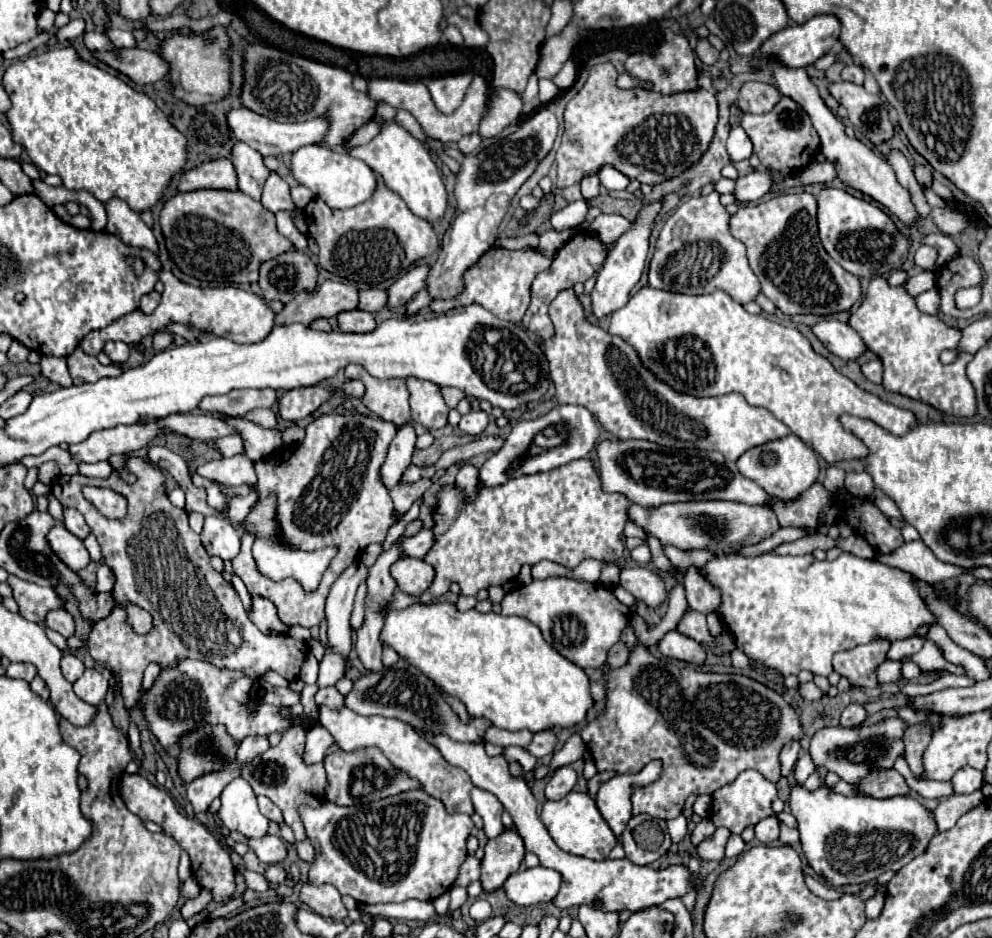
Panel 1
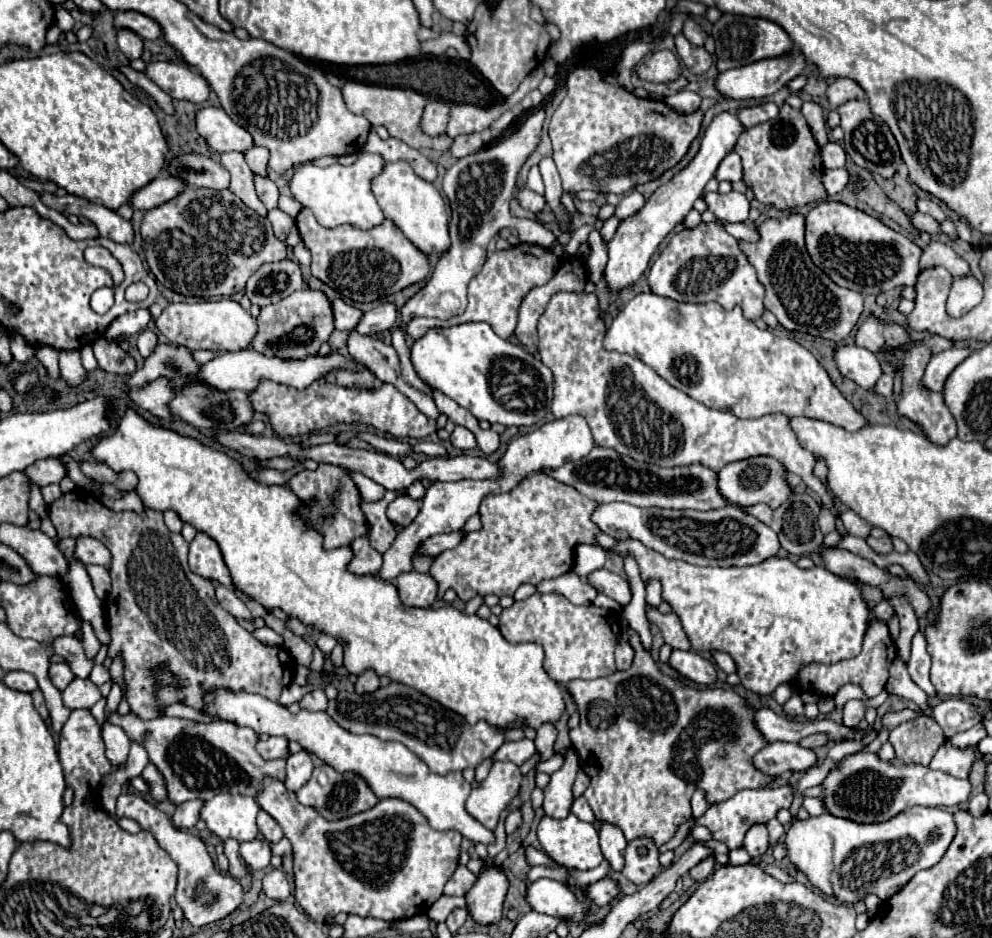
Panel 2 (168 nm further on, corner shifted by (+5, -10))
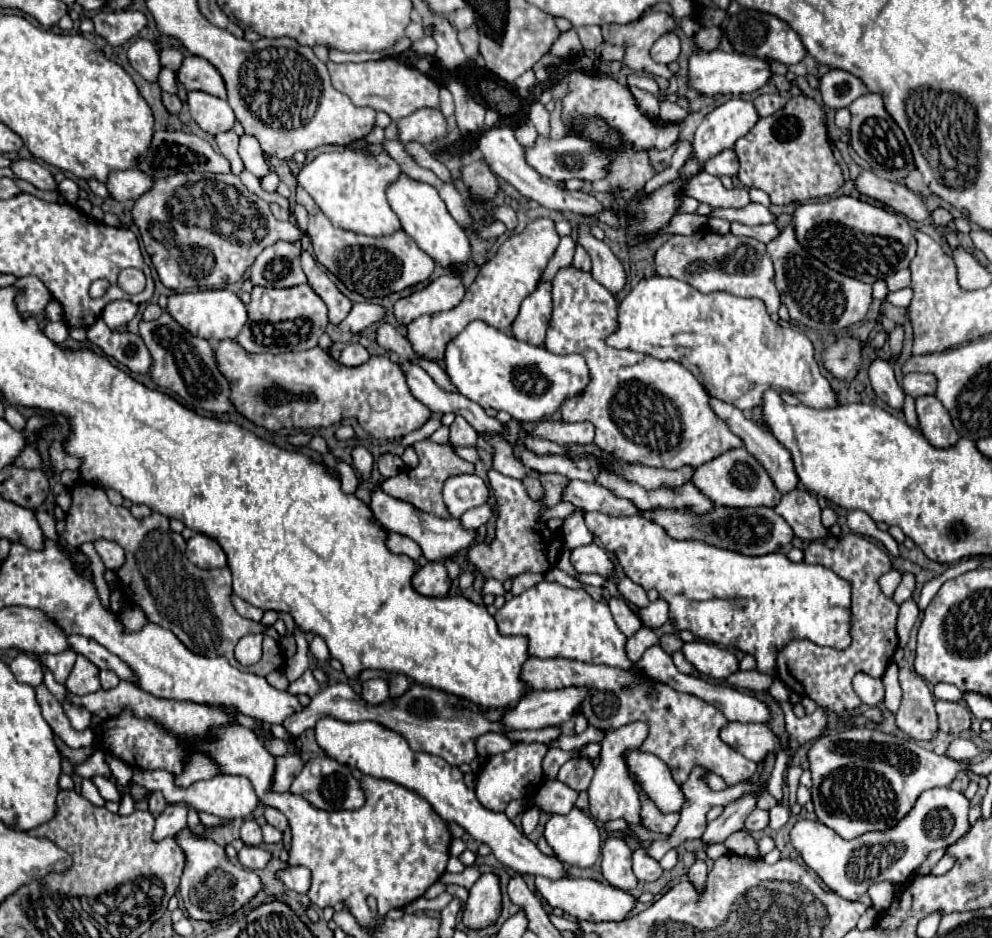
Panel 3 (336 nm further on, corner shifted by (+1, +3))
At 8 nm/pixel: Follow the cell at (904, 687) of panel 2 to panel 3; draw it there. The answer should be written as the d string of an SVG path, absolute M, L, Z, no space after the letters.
M937 701L937 719L939 719L941 731L959 735L959 733L967 731L971 725L971 711L961 703Z

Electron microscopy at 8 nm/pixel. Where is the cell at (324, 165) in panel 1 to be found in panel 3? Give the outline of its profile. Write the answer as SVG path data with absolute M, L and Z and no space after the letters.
M369 145L369 149L373 153L355 153L351 149L323 153L311 163L305 163L297 175L297 183L313 197L333 227L369 237L393 235L401 229L401 223L387 203L385 191L403 171L381 145Z

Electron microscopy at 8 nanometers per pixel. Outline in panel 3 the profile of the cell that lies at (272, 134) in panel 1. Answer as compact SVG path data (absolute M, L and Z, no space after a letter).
M189 91L187 93L189 113L193 121L211 135L217 135L221 131L233 129L233 109L225 99L213 97L203 91Z

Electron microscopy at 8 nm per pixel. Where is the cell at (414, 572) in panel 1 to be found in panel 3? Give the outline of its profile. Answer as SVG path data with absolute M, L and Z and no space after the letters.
M427 563L413 577L413 587L425 597L445 597L451 587L451 579L443 563Z

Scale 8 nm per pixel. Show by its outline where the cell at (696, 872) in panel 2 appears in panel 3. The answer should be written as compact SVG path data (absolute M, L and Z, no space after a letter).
M695 861L693 867L687 873L687 879L701 893L703 887L705 887L705 881L707 881L707 865L705 865L705 861Z

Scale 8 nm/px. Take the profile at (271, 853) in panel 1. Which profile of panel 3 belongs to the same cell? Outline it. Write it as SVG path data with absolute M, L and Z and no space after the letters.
M245 819L245 823L241 825L241 841L243 841L245 845L261 845L261 843L263 843L261 827L257 825L257 821Z

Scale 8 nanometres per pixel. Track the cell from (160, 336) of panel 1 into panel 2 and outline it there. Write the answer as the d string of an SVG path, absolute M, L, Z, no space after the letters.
M145 330L139 334L139 340L137 340L137 346L139 346L139 352L143 358L151 356L151 352L155 350L157 346L157 334L151 332L151 330Z

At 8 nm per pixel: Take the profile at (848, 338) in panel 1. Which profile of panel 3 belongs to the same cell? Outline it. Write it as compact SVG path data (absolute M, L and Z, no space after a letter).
M875 359L869 367L869 379L877 397L881 397L889 407L903 409L905 391L899 389L899 383L893 375L893 365L887 359Z

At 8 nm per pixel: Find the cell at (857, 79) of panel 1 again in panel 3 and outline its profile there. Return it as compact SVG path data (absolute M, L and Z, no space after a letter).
M829 69L819 79L819 91L827 107L841 109L849 107L859 95L865 95L867 87L855 75L843 69Z

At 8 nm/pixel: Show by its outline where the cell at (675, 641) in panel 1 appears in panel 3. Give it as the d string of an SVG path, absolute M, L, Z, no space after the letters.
M685 643L683 653L701 675L709 675L711 679L727 679L729 675L739 671L739 659L731 651L721 649L715 643Z

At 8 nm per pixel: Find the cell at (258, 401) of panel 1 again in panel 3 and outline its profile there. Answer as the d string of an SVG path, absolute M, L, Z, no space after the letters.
M163 311L161 317L155 321L141 321L139 335L153 355L151 377L157 385L175 391L195 411L225 413L233 409L229 401L229 381L219 373L209 341L191 335L167 311Z

